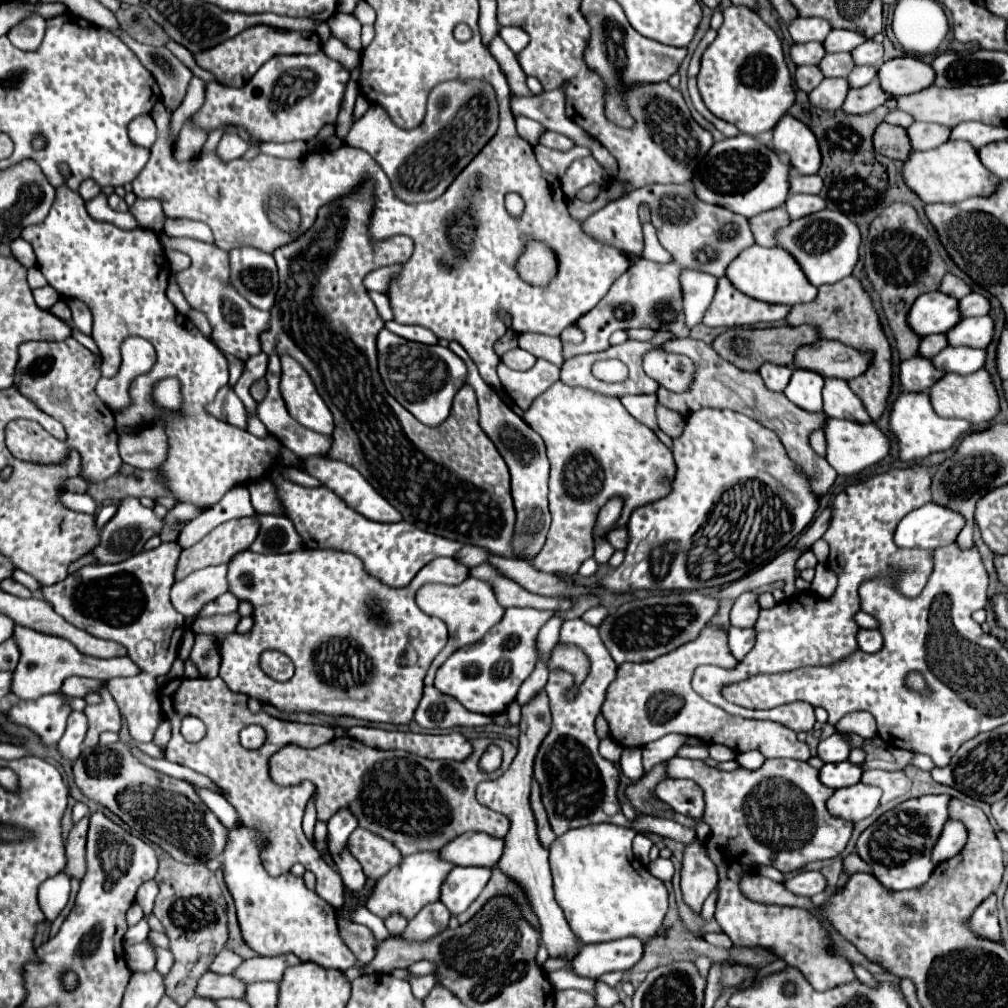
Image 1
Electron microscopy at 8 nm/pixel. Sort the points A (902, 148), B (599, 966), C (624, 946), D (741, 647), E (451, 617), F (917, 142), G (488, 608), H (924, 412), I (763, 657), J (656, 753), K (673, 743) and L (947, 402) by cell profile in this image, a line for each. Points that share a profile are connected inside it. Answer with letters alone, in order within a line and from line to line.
A
B C
D
E G
F
H
I
J K
L

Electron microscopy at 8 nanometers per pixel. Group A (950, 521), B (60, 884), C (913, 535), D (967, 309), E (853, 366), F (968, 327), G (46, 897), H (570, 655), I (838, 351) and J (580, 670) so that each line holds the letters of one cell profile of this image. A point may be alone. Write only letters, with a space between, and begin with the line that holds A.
A C
B G
D
E I
F
H J

